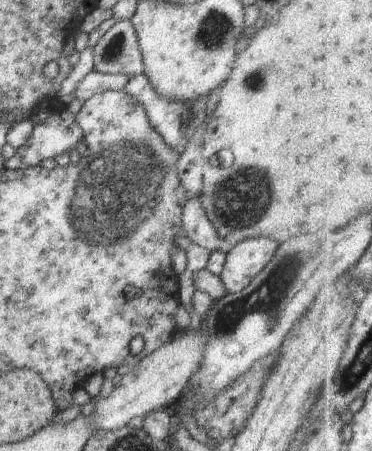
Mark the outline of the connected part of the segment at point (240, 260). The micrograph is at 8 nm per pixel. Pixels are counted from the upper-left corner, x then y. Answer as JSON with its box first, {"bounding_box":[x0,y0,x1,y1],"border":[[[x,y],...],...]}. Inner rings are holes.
{"bounding_box":[219,237,278,293],"border":[[[267,237],[248,238],[232,246],[219,277],[226,292],[236,293],[249,286],[268,267],[276,250],[278,242]]]}

